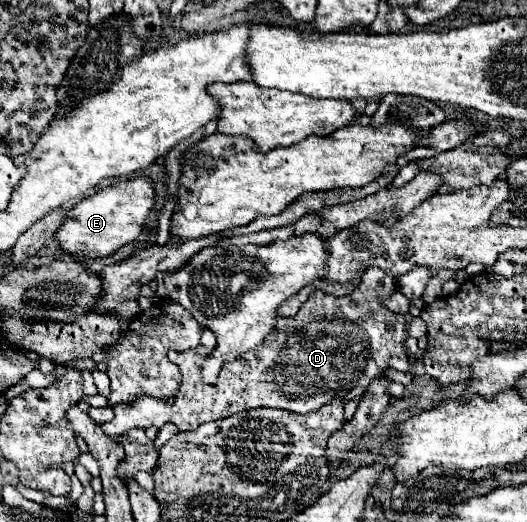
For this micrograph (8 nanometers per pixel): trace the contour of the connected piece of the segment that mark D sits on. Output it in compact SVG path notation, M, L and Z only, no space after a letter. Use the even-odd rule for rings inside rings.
M368 268L360 286L348 296L332 296L316 290L300 306L294 318L280 318L272 334L248 354L232 362L224 362L218 376L218 384L200 382L200 364L206 360L206 348L196 346L184 352L170 352L184 375L180 392L172 402L156 400L154 396L138 396L134 402L116 404L116 416L110 422L100 424L106 436L122 436L132 428L160 428L166 422L178 426L178 430L196 430L204 422L220 420L242 410L272 406L284 408L296 414L314 412L324 404L330 404L336 396L346 396L352 388L366 388L370 384L368 372L384 372L386 368L410 370L410 360L404 348L408 338L408 324L404 314L388 310L382 300L396 292L394 276L388 276L380 268ZM356 340L364 340L368 350L360 348Z

